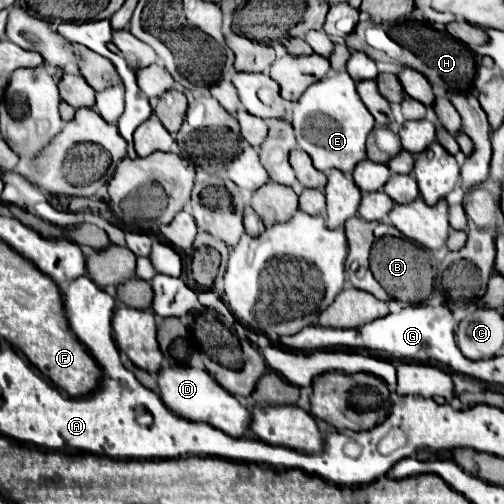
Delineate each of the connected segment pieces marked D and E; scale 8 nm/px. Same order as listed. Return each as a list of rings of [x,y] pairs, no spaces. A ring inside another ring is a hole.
[[[164,366],[158,374],[158,386],[162,402],[180,418],[206,422],[222,432],[230,434],[232,438],[248,436],[248,428],[252,422],[252,414],[244,408],[232,394],[228,394],[208,372],[192,368],[192,366]]]
[[[330,70],[324,80],[312,84],[294,104],[292,124],[298,146],[308,152],[314,168],[320,172],[338,168],[350,174],[358,162],[366,160],[366,138],[374,128],[374,118],[362,104],[348,72]]]

